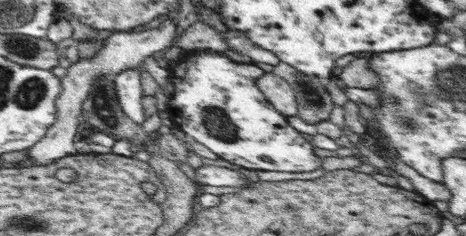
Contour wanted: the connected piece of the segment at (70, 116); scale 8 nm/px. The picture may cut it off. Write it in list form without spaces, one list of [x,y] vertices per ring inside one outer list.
[[[167,19],[160,26],[143,31],[118,31],[104,39],[104,47],[92,58],[80,58],[72,64],[64,77],[60,78],[62,88],[56,100],[56,122],[50,126],[46,136],[41,138],[34,146],[26,150],[26,162],[32,165],[46,166],[60,158],[76,155],[78,152],[74,146],[79,137],[76,130],[81,121],[82,105],[96,83],[104,77],[116,76],[127,68],[138,68],[140,63],[154,53],[166,51],[173,46],[172,38],[176,34],[176,20]]]

